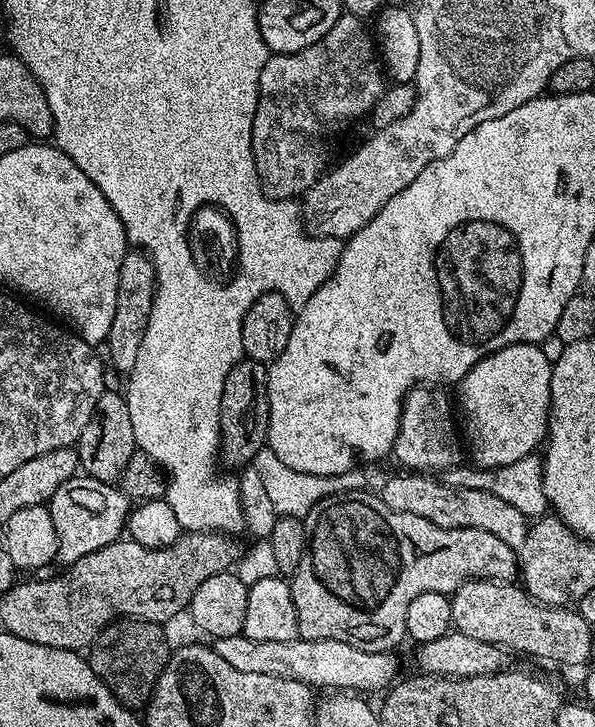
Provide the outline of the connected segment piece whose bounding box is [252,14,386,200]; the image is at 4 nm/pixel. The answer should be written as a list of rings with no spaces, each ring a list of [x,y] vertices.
[[[341,14],[328,33],[318,42],[306,46],[306,50],[269,55],[266,66],[262,66],[262,78],[258,78],[258,106],[254,110],[252,127],[254,162],[262,190],[275,200],[293,199],[292,116],[353,116],[359,121],[371,113],[378,98],[382,98],[385,87],[386,76],[382,71],[378,45],[369,25],[347,14]]]

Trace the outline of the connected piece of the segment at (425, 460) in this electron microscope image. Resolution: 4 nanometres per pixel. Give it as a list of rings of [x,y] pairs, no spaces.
[[[417,386],[408,391],[404,397],[402,414],[400,415],[400,425],[396,435],[396,446],[394,455],[400,464],[405,464],[405,469],[416,474],[443,474],[450,468],[455,468],[461,463],[460,448],[462,452],[462,436],[458,431],[458,424],[452,421],[454,416],[454,404],[448,401],[448,396],[443,387],[440,386]]]

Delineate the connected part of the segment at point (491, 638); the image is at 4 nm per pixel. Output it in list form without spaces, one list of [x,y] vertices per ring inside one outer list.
[[[468,580],[456,592],[451,593],[450,599],[452,628],[466,634],[466,638],[478,638],[478,642],[496,644],[509,653],[521,652],[524,656],[539,654],[540,632],[547,630],[553,609],[536,603],[519,583]]]

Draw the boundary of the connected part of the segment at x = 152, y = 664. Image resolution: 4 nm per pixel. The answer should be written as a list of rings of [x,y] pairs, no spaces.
[[[134,618],[134,626],[114,626],[114,630],[106,630],[106,634],[102,634],[102,642],[98,642],[98,646],[91,646],[87,653],[88,665],[100,674],[102,682],[111,687],[115,696],[120,697],[120,703],[125,708],[140,710],[147,705],[156,678],[166,666],[168,656],[160,656],[160,643],[164,640],[160,632],[163,631],[155,624],[148,624],[148,630],[146,626],[142,628],[142,619]]]

